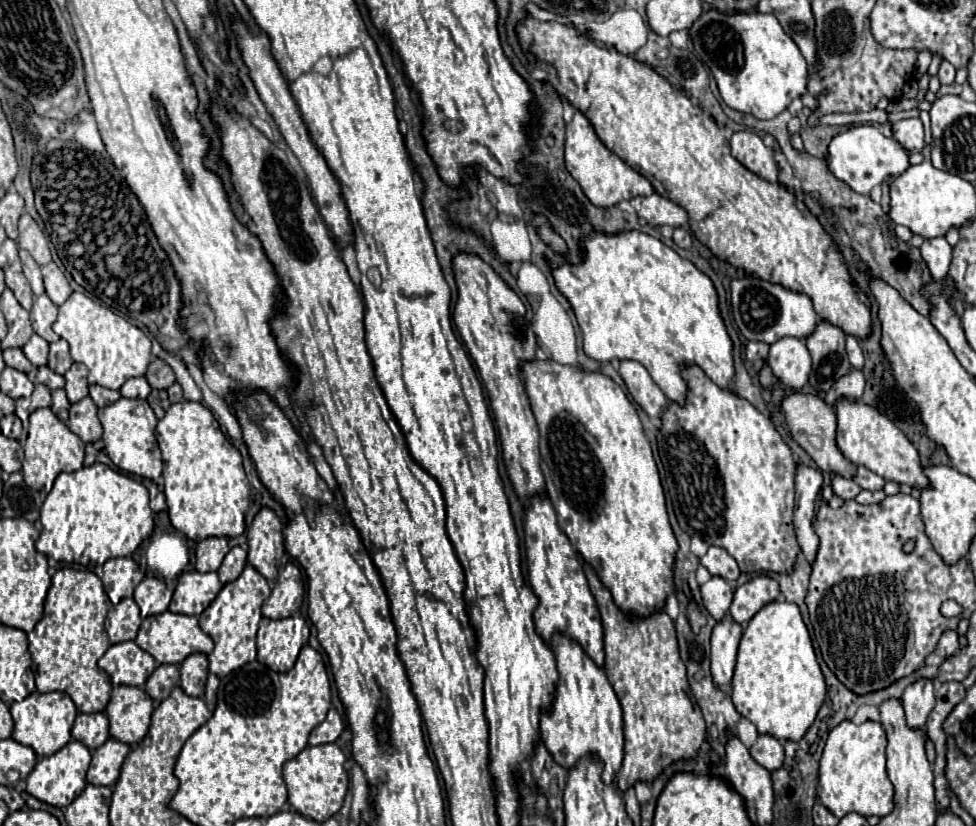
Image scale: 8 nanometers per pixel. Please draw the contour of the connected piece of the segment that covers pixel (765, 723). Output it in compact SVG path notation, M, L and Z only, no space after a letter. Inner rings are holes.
M774 600L766 604L746 626L740 648L738 648L738 662L734 668L734 680L732 680L732 702L740 716L748 718L760 734L770 734L780 742L792 740L800 742L808 728L814 724L816 714L826 698L826 684L824 676L820 672L820 666L816 662L816 654L810 642L810 634L806 624L802 622L800 610L792 602L780 602Z

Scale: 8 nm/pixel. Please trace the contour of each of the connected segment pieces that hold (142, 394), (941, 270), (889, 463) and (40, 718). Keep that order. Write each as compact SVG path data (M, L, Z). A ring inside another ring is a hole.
M130 378L130 380L126 380L124 382L124 386L120 388L120 394L124 396L124 398L140 398L140 400L146 400L148 398L148 394L150 394L150 386L148 386L148 382L146 382L146 378Z
M932 238L932 240L924 240L924 244L920 246L922 258L932 274L934 280L944 280L948 274L948 266L952 260L952 248L946 242L946 238Z
M840 400L836 404L836 418L838 418L838 432L836 442L842 454L852 460L858 466L866 466L884 480L894 480L898 484L908 484L910 488L922 490L930 488L930 480L926 480L924 466L920 464L918 450L912 446L912 442L894 426L892 420L888 420L884 414L880 414L876 408L866 406L862 402L850 402Z
M32 692L22 702L14 702L10 706L10 712L14 718L12 738L24 746L34 748L34 752L40 758L58 752L64 744L70 742L70 730L72 730L74 718L78 714L72 698L66 692L48 692L48 694Z

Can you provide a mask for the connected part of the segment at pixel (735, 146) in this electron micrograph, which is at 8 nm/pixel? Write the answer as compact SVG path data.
M742 130L736 132L730 140L732 156L744 164L756 176L776 184L778 182L778 166L774 160L774 150L762 142L762 138L754 132Z

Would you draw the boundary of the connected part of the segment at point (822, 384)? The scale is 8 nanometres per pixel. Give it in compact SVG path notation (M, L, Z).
M818 322L812 336L806 338L812 356L810 386L816 396L824 396L852 366L844 352L844 332L828 322Z

